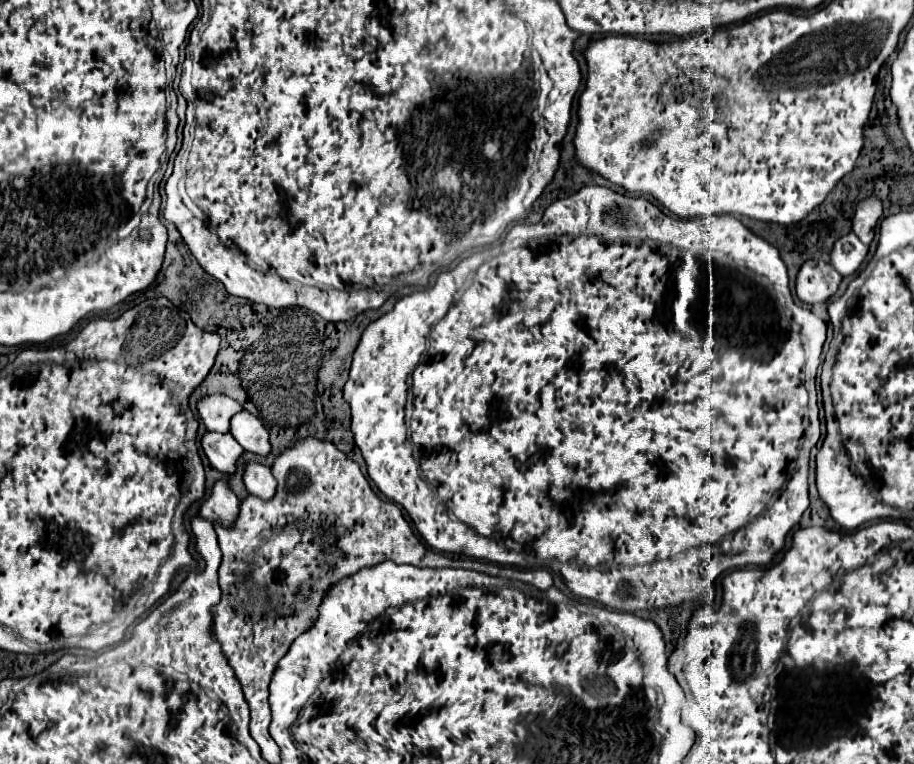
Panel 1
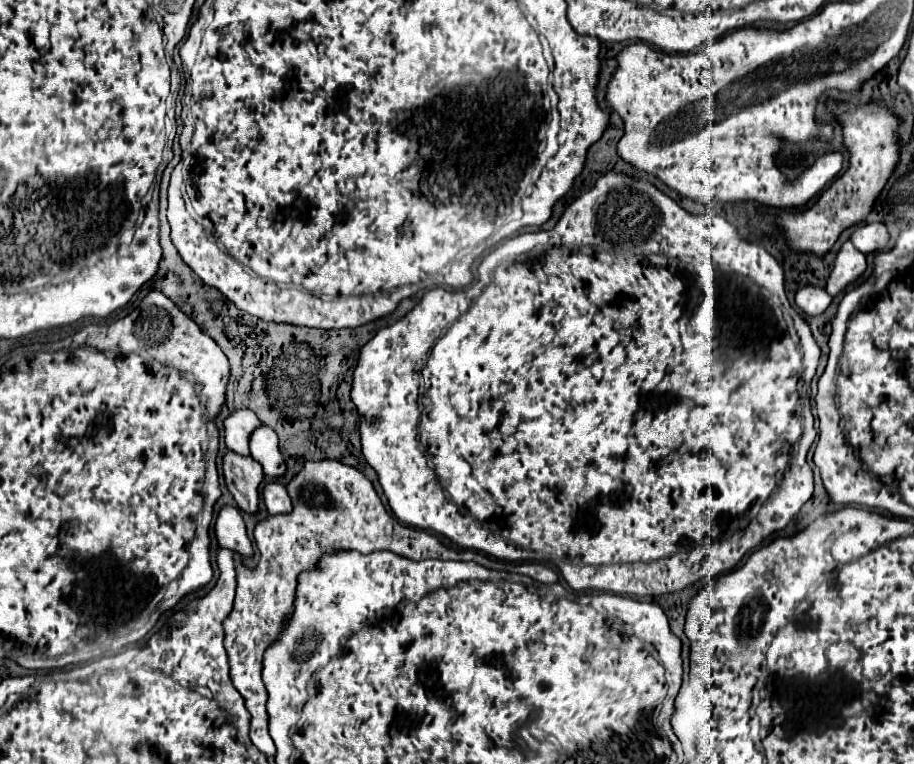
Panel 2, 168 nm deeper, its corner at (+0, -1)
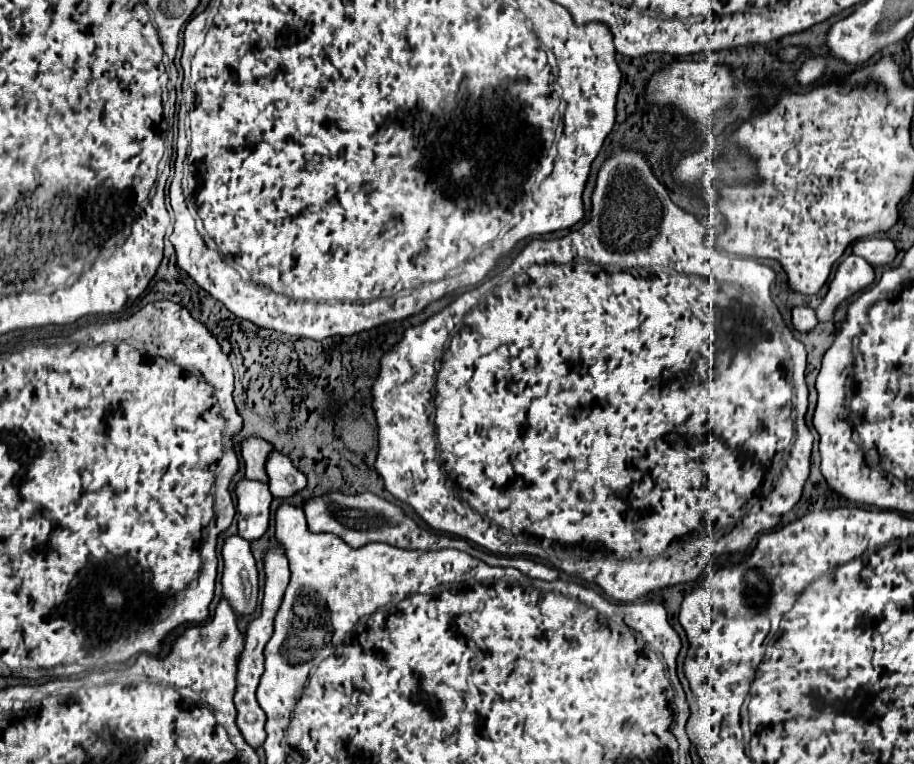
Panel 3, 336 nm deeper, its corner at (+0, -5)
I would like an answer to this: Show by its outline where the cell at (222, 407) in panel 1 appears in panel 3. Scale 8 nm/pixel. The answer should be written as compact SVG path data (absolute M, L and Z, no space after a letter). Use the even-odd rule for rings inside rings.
M251 435L251 437L245 437L241 441L241 457L243 457L243 463L245 463L245 477L247 479L267 481L265 459L271 453L271 449L273 449L273 445L267 443L259 435Z

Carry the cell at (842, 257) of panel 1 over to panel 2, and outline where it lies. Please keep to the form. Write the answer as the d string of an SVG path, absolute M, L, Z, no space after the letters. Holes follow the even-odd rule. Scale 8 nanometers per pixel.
M851 241L843 243L841 251L835 257L835 267L827 279L827 291L831 297L835 297L837 293L841 293L847 285L851 285L853 281L857 281L867 269L867 259L861 251L857 251L853 247Z

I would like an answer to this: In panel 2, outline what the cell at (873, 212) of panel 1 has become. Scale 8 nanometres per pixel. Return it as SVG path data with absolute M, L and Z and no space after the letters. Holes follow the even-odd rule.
M871 223L871 225L861 225L853 235L851 243L861 251L861 253L879 253L887 249L889 243L889 233L887 227L881 223Z

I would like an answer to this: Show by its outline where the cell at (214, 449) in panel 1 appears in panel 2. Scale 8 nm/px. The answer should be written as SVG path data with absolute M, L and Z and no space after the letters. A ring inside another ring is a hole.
M233 451L225 453L223 475L227 489L235 497L241 511L249 515L257 515L259 511L259 485L265 479L263 467L253 459L245 459L241 455L233 455Z

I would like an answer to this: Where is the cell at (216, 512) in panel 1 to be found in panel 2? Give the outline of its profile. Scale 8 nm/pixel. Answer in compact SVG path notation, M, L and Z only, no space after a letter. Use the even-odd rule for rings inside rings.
M235 507L221 509L217 523L215 523L215 535L217 535L221 549L235 551L243 559L253 557L253 545L251 545L251 539L247 537L245 523L243 523L239 509L235 509Z

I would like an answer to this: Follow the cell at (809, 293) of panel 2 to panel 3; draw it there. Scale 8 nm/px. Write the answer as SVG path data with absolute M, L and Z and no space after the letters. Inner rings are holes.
M795 307L793 309L793 327L799 331L811 331L819 323L815 309L811 307Z

